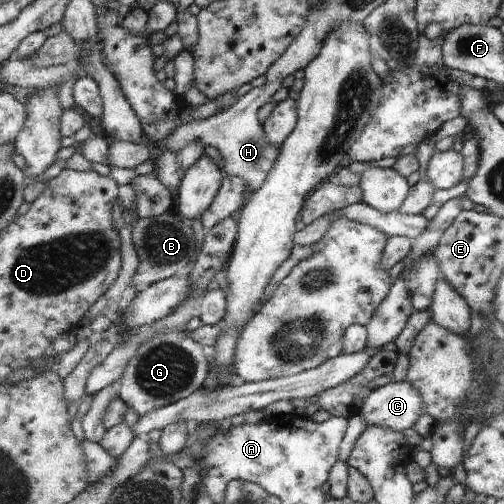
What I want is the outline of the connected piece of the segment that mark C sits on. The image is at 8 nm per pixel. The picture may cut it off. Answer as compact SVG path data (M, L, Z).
M395 381L375 390L359 416L367 427L376 425L403 431L414 428L424 409L424 397L412 383Z

